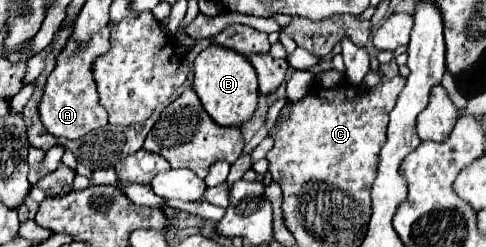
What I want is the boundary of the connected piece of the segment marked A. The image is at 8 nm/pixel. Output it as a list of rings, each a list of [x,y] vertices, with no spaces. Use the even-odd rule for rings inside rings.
[[[101,29],[93,35],[91,43],[85,49],[77,49],[77,45],[69,39],[61,55],[57,57],[57,67],[47,79],[45,93],[39,105],[39,115],[43,125],[51,135],[77,139],[93,129],[99,129],[107,123],[107,111],[99,103],[99,95],[95,89],[95,81],[91,75],[91,63],[97,55],[105,53],[109,49],[109,29]]]

